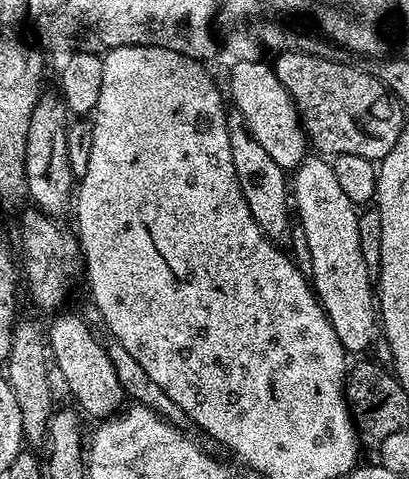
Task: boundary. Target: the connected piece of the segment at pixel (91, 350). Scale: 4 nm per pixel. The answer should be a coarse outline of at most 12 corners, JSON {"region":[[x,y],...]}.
{"region":[[58,315],[47,348],[89,416],[127,397],[105,344],[80,315]]}

